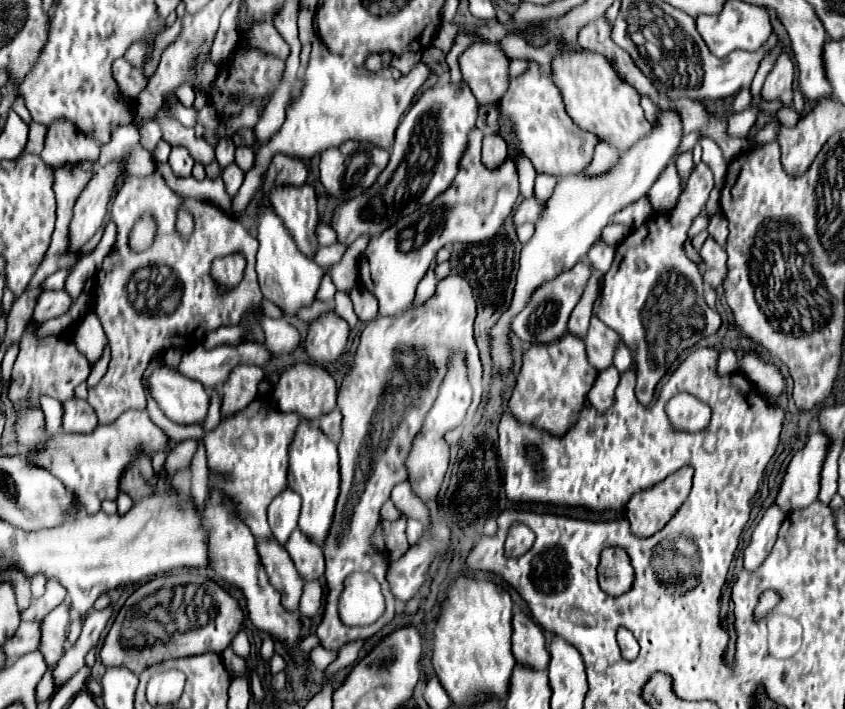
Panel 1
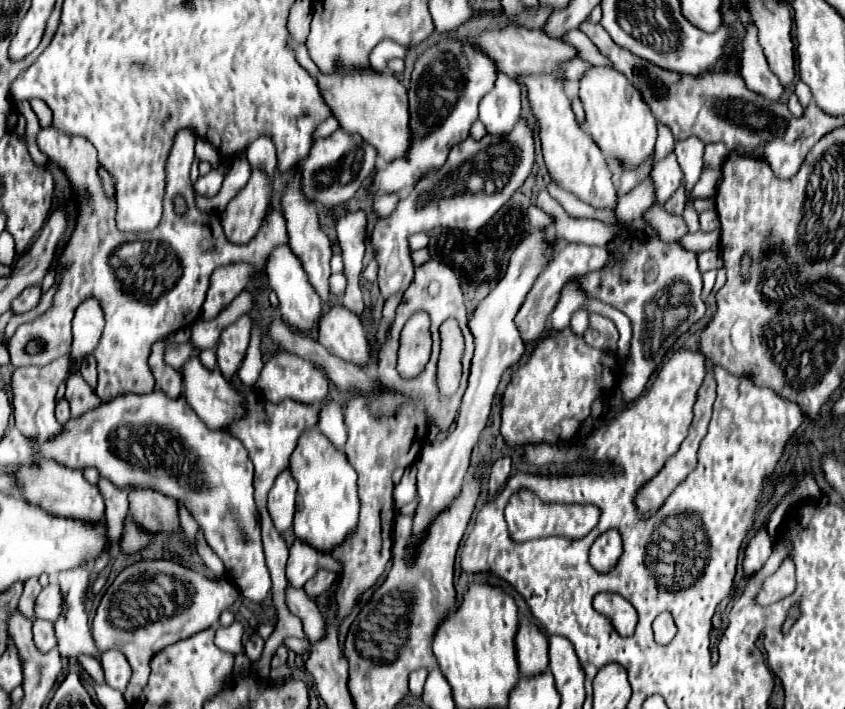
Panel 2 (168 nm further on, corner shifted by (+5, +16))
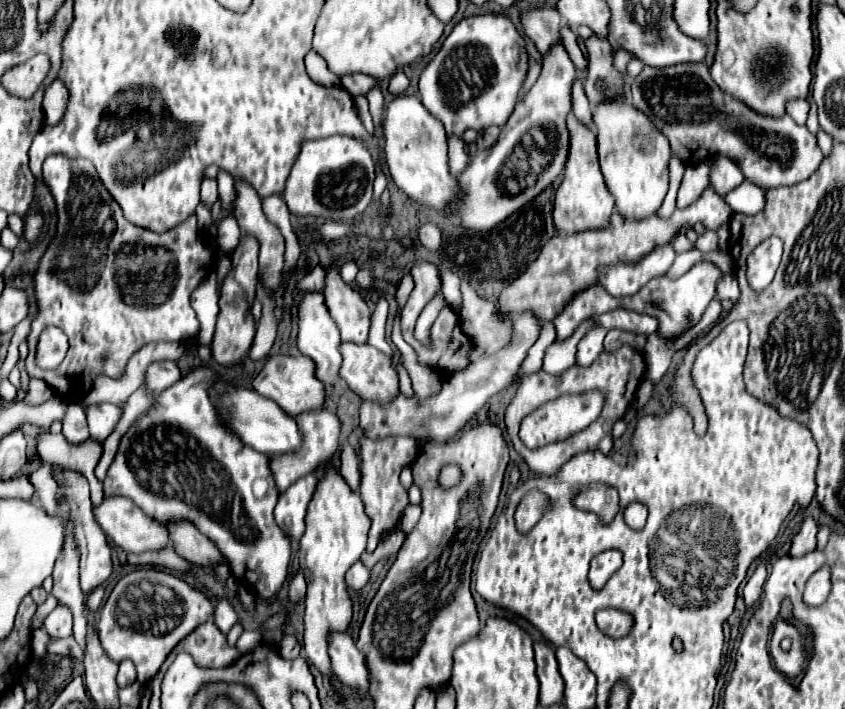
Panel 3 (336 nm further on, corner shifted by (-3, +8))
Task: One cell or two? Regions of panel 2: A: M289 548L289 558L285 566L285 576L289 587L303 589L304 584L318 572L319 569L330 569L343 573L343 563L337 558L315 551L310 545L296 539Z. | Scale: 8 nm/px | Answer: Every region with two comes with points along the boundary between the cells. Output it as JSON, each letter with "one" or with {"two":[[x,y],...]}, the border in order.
{"A":"one"}

